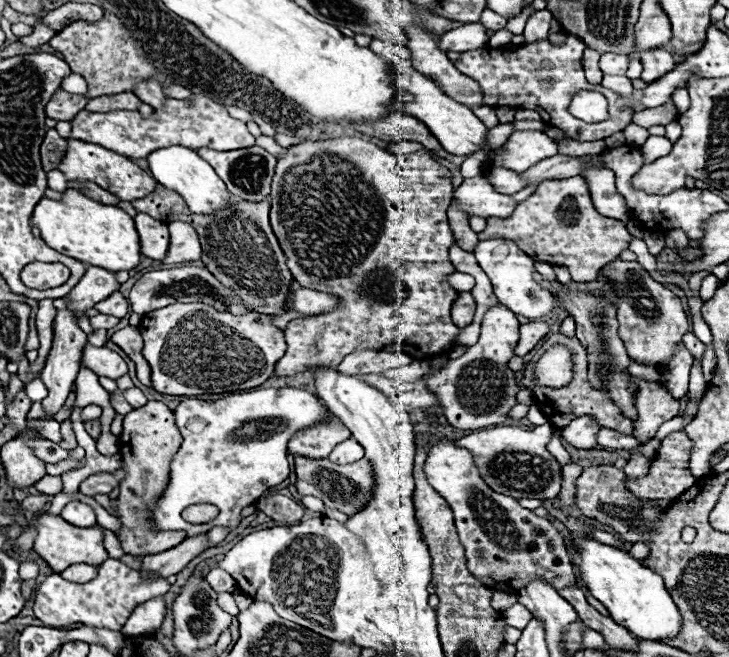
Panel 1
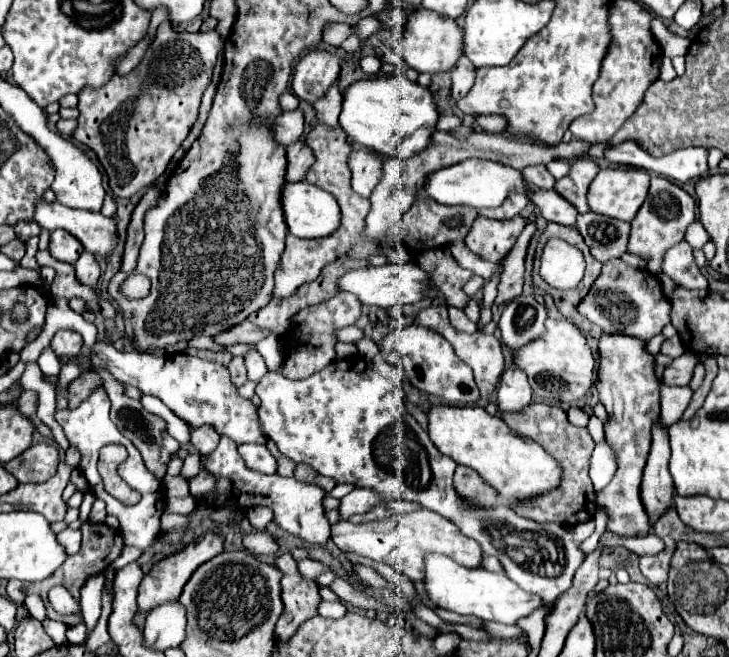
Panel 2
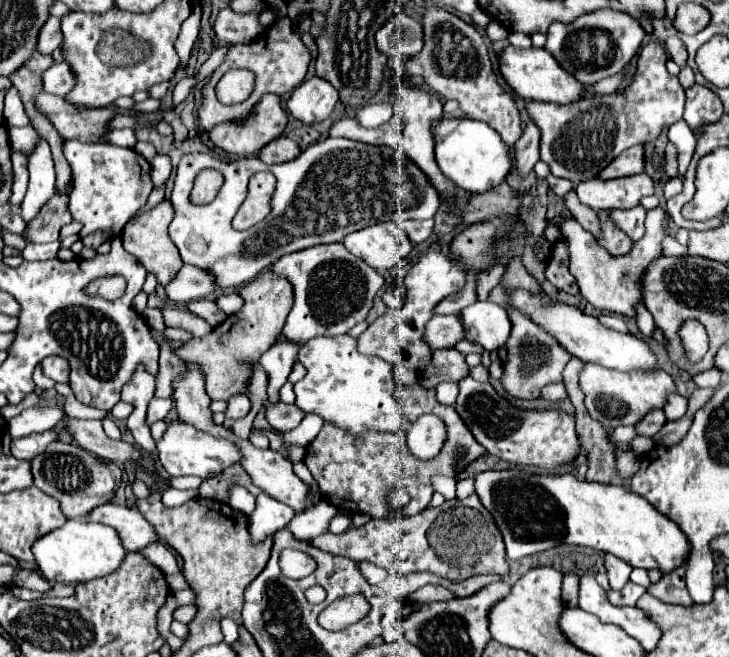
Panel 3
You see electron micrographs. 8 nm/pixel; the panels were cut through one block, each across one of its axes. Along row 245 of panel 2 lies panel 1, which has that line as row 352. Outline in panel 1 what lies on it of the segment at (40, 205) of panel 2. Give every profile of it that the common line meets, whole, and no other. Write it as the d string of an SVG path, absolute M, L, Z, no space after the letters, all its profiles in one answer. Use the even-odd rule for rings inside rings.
M86 344L84 352L82 352L82 366L86 366L88 370L92 370L98 376L106 376L112 380L116 380L128 372L126 362L116 352L112 352L106 346L98 348L92 344Z

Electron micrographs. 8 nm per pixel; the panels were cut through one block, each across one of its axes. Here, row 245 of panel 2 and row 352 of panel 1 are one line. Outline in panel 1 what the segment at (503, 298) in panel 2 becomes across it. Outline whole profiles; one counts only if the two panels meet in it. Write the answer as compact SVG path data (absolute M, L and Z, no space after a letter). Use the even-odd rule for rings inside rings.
M546 322L520 324L520 342L516 346L516 356L526 356L546 334L548 334Z

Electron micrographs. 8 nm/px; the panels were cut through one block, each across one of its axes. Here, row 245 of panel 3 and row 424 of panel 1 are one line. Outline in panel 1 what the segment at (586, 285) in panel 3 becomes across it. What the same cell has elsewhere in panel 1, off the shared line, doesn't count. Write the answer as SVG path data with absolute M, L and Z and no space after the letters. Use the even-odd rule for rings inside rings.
M632 378L632 382L638 384L638 394L636 394L638 420L634 422L634 436L638 438L640 444L644 444L654 438L662 422L678 416L680 404L660 384L646 382L640 378ZM580 416L572 420L566 428L562 428L562 438L580 450L596 448L596 434L600 424L592 416Z

